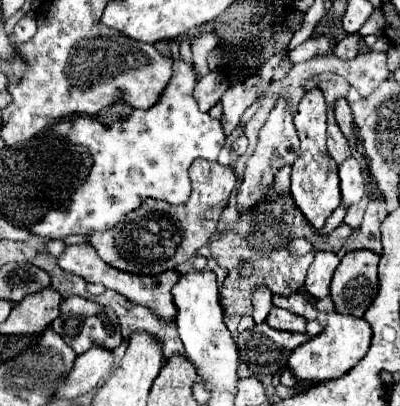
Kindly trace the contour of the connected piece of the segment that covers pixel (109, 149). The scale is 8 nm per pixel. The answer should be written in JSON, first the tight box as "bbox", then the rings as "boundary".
{"bbox":[31,58,225,238],"boundary":[[[181,58],[175,60],[173,78],[169,80],[167,88],[163,90],[157,104],[153,104],[147,110],[133,110],[127,120],[117,120],[109,126],[103,126],[93,116],[75,116],[71,130],[67,134],[67,140],[71,144],[81,144],[89,150],[93,156],[93,166],[87,174],[87,180],[81,182],[81,186],[73,192],[67,208],[53,208],[49,214],[39,220],[37,224],[31,224],[31,232],[37,236],[49,236],[49,238],[65,238],[69,234],[89,234],[93,230],[107,230],[125,216],[125,212],[131,212],[137,208],[145,198],[159,198],[169,204],[183,204],[191,194],[191,182],[189,182],[189,166],[195,158],[205,160],[217,160],[221,148],[225,146],[225,134],[219,120],[211,118],[209,114],[201,112],[197,108],[197,102],[193,98],[195,88],[195,72],[187,62]]]}

